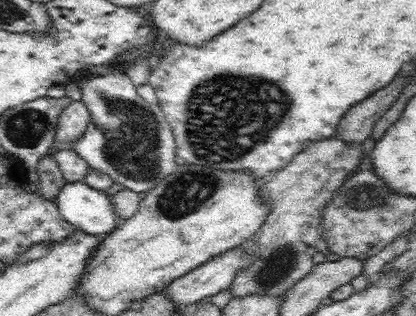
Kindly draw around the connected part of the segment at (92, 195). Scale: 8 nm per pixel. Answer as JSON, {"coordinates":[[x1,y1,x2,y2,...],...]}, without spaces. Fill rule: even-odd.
{"coordinates":[[84,181,67,182,60,189,56,202,63,219,89,235,104,237,118,227,111,195,105,194,103,190,91,188]]}

